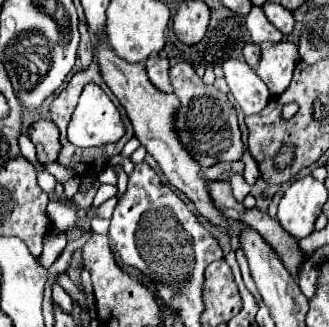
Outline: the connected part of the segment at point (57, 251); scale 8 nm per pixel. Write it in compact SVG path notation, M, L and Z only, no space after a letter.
M57 229L57 233L49 233L45 237L45 245L43 245L43 253L39 257L39 263L45 269L49 269L55 263L55 259L61 255L65 245L67 245L67 239L65 239L65 235L59 229Z

